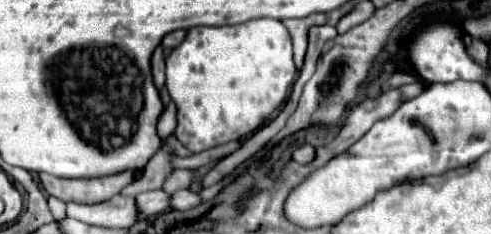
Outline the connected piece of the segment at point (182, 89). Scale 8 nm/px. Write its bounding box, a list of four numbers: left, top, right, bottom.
[166,18,296,152]

